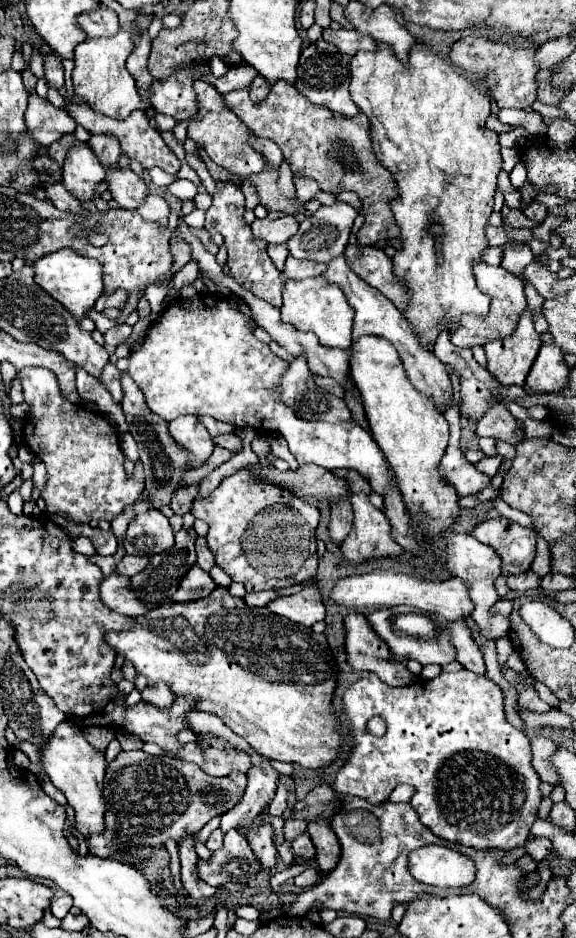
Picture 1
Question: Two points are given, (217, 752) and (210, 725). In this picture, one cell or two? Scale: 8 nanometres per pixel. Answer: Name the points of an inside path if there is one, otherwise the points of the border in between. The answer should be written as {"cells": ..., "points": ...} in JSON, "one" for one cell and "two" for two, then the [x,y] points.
{"cells":"two","points":[[198,739],[205,740],[206,738],[217,737],[225,741]]}

